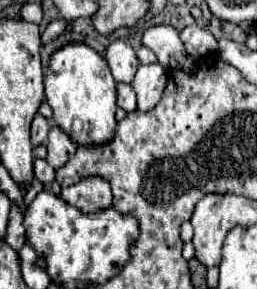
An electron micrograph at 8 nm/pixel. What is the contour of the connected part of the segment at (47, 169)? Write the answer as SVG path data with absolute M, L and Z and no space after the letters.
M34 159L34 177L48 185L54 181L54 169L44 159Z

